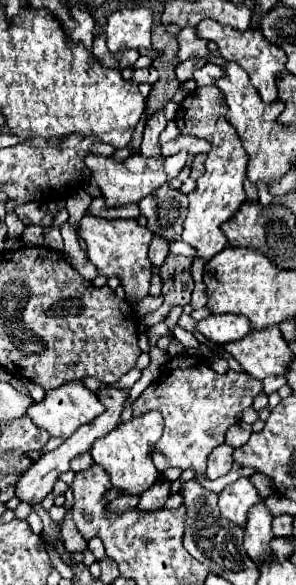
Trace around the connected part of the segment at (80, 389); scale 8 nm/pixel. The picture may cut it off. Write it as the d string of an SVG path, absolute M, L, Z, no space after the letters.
M70 380L64 382L62 386L48 390L44 400L38 404L32 404L28 408L28 418L42 430L50 432L50 436L62 436L68 438L70 434L74 434L78 430L78 426L88 424L90 420L94 420L98 414L104 412L102 402L98 400L98 396L94 392L90 392L80 380Z

